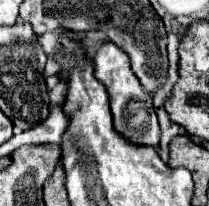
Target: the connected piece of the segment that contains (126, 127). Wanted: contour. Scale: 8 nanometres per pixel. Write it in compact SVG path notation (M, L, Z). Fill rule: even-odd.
M105 41L97 49L93 61L95 61L95 77L99 81L103 81L103 85L107 87L107 93L109 93L115 129L137 145L155 145L157 147L159 145L159 121L157 121L157 115L155 115L153 103L151 103L151 95L147 95L143 91L139 79L131 71L129 55L125 55L125 51L121 51L113 43Z

